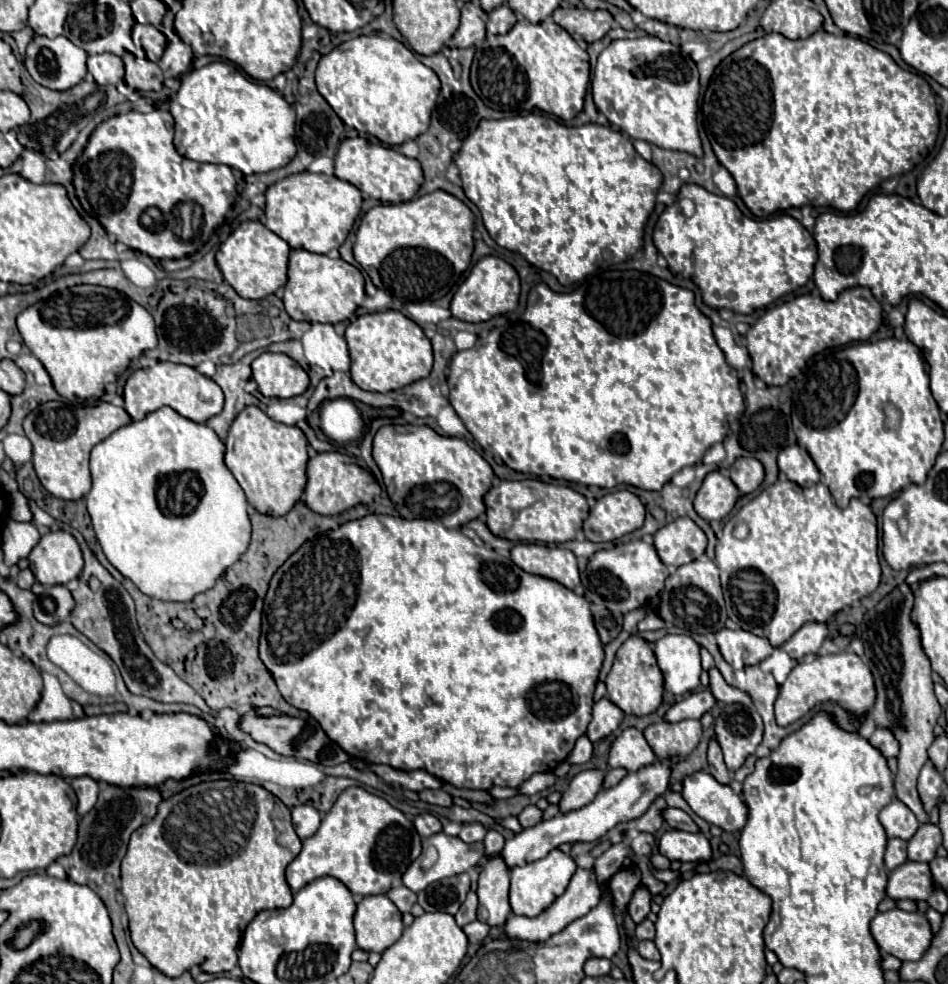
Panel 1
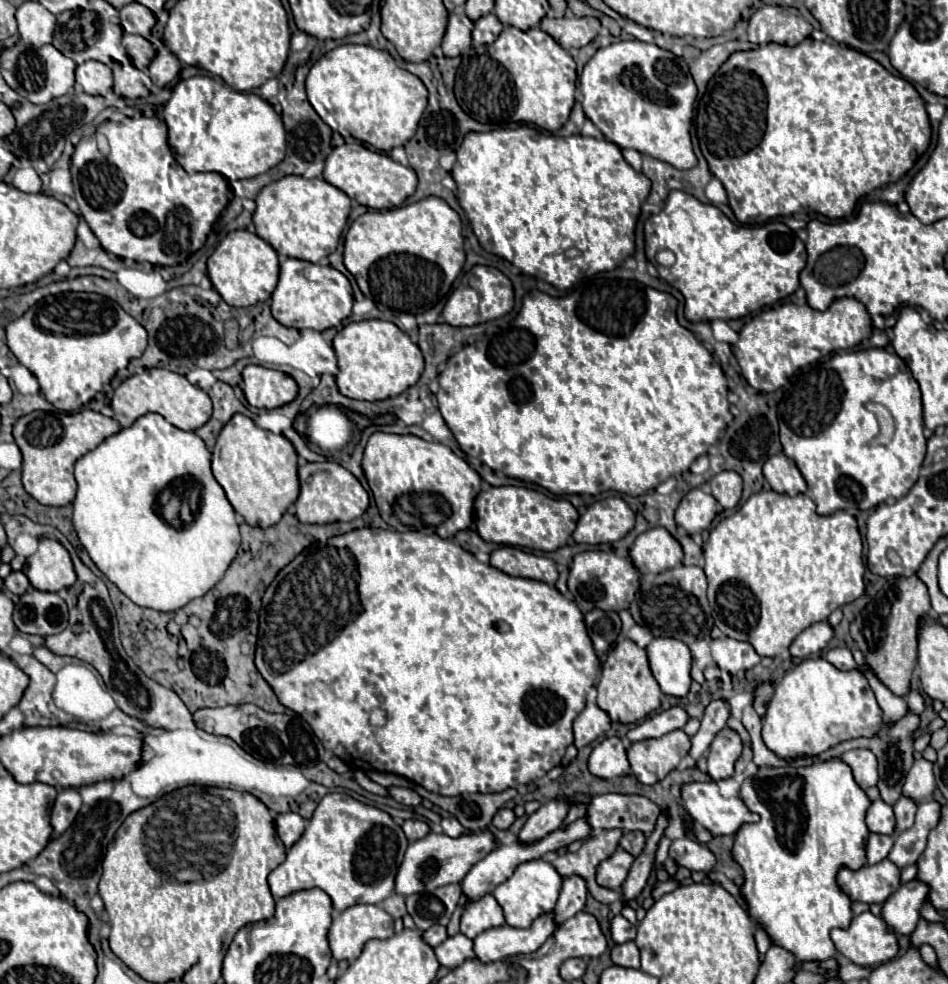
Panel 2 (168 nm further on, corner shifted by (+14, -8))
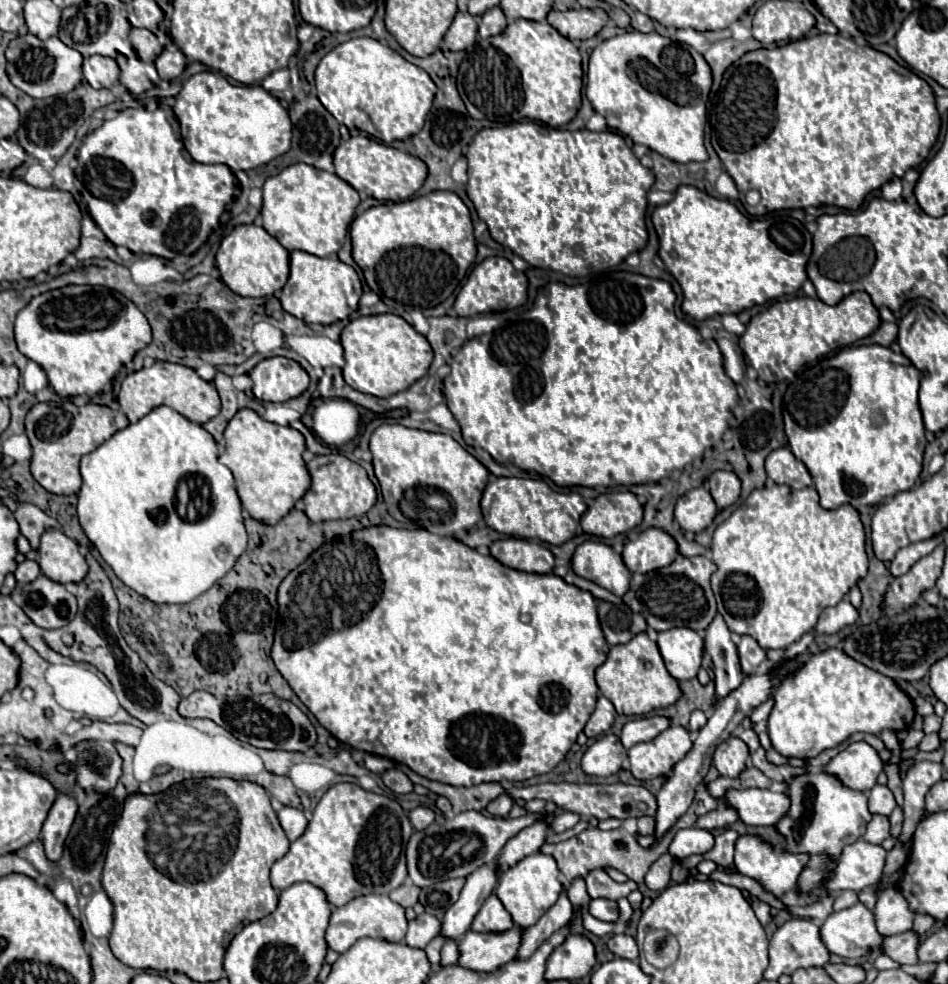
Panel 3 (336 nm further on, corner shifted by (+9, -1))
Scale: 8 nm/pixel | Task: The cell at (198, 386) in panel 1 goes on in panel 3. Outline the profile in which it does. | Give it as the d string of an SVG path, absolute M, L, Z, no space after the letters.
M156 362L150 368L142 368L138 372L128 374L126 380L122 382L118 402L130 422L138 422L148 412L152 412L156 406L162 404L170 406L172 410L176 410L178 414L182 414L184 418L196 424L206 424L220 412L220 398L214 384L202 380L192 368L182 364L172 364L172 362Z

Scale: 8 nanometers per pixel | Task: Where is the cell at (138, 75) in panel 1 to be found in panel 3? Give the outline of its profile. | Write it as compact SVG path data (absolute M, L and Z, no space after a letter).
M118 54L114 60L118 62L118 66L120 66L120 70L122 70L120 82L122 82L134 96L138 96L138 94L142 94L142 92L146 92L146 90L152 88L152 82L148 80L148 76L146 76L146 72L144 72L144 62L138 60L136 54L132 54L132 56Z

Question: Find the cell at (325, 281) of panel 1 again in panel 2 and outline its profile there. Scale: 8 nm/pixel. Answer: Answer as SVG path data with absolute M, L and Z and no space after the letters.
M285 257L281 261L279 283L271 297L271 313L281 325L295 329L315 329L315 331L339 327L351 315L351 303L353 303L353 291L349 279L331 265L323 267L291 257Z

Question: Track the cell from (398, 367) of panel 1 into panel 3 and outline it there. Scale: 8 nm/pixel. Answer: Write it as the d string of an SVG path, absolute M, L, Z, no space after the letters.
M394 314L378 316L360 316L352 320L342 330L342 348L344 348L344 380L358 392L372 394L378 398L388 398L406 390L410 384L420 380L432 364L432 348L428 340L418 334L404 318Z

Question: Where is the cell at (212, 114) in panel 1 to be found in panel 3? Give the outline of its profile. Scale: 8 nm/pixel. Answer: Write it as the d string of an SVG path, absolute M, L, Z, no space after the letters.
M200 72L188 78L176 96L174 114L180 120L188 154L202 164L226 164L234 172L250 170L290 150L292 124L278 98L258 84L234 86L220 72Z

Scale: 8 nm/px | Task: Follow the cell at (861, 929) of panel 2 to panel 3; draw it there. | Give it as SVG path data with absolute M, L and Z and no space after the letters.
M862 902L832 912L820 926L820 938L828 952L854 960L866 956L868 950L878 950L878 944L882 944L882 936L878 936L874 924L874 914Z

